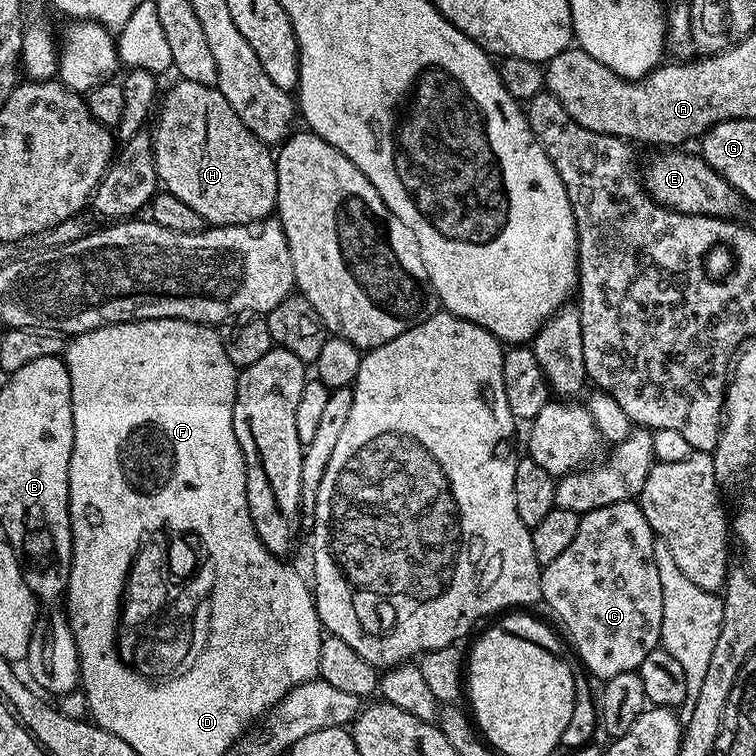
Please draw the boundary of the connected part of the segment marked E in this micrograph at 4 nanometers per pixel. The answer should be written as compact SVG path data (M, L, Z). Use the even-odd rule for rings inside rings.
M664 150L648 164L644 172L642 188L660 207L674 212L684 212L688 216L710 216L713 218L732 218L737 212L732 204L742 204L742 197L731 184L727 184L712 169L703 155L691 156L684 150Z

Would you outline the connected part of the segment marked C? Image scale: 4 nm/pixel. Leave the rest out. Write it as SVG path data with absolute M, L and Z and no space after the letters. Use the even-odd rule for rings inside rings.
M635 499L614 502L612 505L604 505L601 508L592 508L580 516L580 524L576 528L574 538L554 562L543 565L540 574L540 595L543 603L548 603L552 607L552 612L564 623L564 628L568 631L568 636L572 639L572 644L576 647L576 652L580 655L580 660L585 669L593 677L600 676L601 681L610 679L614 674L626 674L639 669L640 663L660 644L660 627L662 626L662 582L658 578L658 566L654 558L654 546L657 537L652 531L652 527L646 522L646 514L641 510L639 503Z

